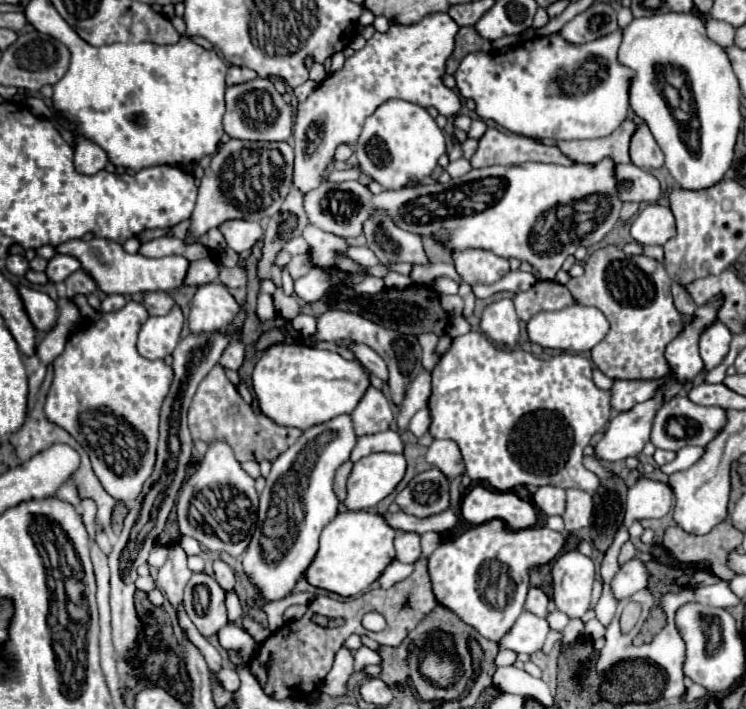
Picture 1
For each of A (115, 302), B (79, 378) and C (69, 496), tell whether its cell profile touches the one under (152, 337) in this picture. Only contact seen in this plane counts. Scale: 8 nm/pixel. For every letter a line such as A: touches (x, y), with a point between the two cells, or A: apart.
A: apart
B: touches (137, 348)
C: apart

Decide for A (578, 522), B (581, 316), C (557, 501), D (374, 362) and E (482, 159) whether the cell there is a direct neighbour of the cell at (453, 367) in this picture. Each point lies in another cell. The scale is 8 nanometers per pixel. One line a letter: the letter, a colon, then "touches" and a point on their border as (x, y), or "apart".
A: touches (579, 489)
B: touches (569, 352)
C: touches (550, 485)
D: apart
E: apart

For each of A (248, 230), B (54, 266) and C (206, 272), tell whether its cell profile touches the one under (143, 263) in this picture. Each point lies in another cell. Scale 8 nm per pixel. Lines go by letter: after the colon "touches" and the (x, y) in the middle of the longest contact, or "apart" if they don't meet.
A: apart
B: touches (73, 255)
C: touches (185, 274)

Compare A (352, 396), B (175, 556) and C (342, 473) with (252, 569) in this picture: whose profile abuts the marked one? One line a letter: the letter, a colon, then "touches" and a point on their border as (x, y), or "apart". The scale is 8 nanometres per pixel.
A: touches (326, 421)
B: apart
C: touches (333, 481)

